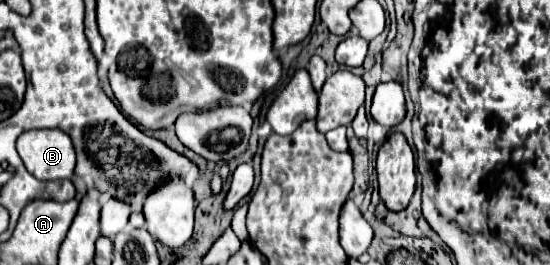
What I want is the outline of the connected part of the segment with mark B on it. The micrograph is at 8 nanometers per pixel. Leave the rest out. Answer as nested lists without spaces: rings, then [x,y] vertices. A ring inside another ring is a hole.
[[[29,130],[23,132],[17,140],[17,152],[27,172],[31,172],[37,180],[71,180],[77,182],[75,176],[75,148],[71,142],[71,136],[63,130]]]

